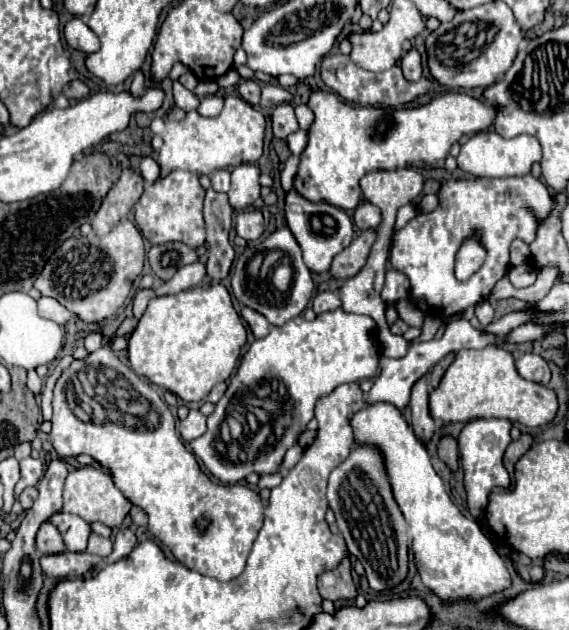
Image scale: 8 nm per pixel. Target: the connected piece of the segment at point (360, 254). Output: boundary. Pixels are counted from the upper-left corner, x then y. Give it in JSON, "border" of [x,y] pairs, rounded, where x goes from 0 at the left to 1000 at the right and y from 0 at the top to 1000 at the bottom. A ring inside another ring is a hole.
{"border":[[[661,365],[636,368],[626,381],[619,381],[619,387],[608,397],[601,397],[587,410],[580,435],[587,441],[619,441],[619,438],[626,438],[633,432],[633,425],[643,419],[643,410],[647,410],[647,400],[650,400],[657,381],[661,381]]]}

